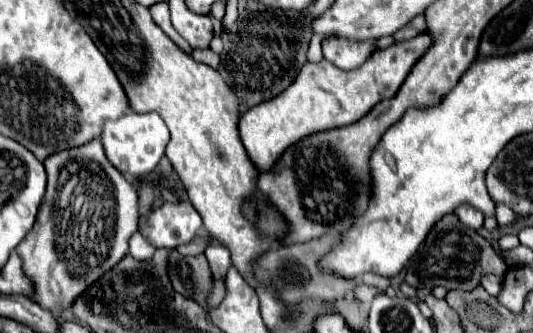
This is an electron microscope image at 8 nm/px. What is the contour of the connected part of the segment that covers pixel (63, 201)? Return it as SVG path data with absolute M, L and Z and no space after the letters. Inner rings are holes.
M101 139L89 141L77 149L59 151L43 161L47 171L47 193L39 207L37 221L27 233L25 241L17 245L17 253L23 259L23 271L35 285L33 301L43 309L57 311L69 309L71 303L95 283L107 269L119 263L129 249L129 239L137 231L137 191L135 187L107 161Z

